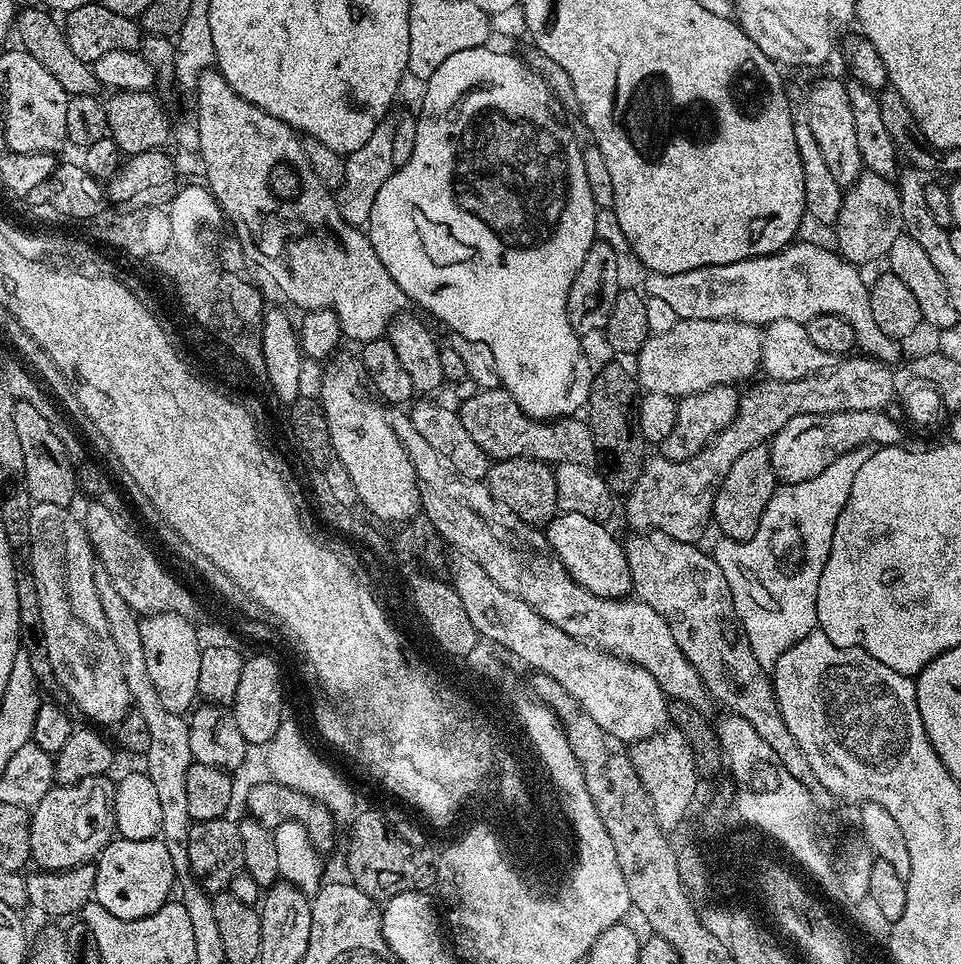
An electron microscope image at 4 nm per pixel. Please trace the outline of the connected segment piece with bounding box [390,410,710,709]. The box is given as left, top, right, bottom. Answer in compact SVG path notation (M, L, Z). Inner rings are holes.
M393 411L390 419L394 434L398 434L398 442L402 442L410 462L416 467L422 512L429 516L441 538L457 548L455 551L459 555L468 556L478 562L478 566L482 566L482 570L486 570L486 574L490 574L490 578L494 578L494 582L498 582L502 590L522 598L522 602L526 602L535 612L542 614L542 618L558 626L558 630L645 668L656 679L665 696L690 702L690 706L698 709L703 709L704 703L709 703L710 695L698 670L690 666L686 654L682 654L678 642L674 642L674 634L670 634L670 626L662 618L662 614L635 598L607 600L598 598L598 594L590 594L590 590L578 586L578 582L574 582L572 575L565 570L554 550L548 545L547 535L537 525L522 522L522 518L518 518L514 510L502 506L502 502L498 502L494 494L490 494L487 483L467 480L458 475L454 466L450 466L450 462L446 462L446 458L442 458L442 454L438 454L438 450L434 450L434 446L430 446L430 442L426 442L422 434L418 434L418 429L407 411Z

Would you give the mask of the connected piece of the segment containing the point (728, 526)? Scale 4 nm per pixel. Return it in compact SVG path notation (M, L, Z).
M767 443L750 446L750 450L746 450L746 454L741 454L735 460L734 466L730 466L730 474L726 474L712 503L711 523L720 527L721 537L730 540L754 538L758 530L758 522L762 522L762 514L778 487L768 449Z

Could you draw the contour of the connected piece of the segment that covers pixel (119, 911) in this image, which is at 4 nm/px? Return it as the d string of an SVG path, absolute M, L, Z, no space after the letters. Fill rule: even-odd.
M113 838L96 857L96 881L94 882L95 903L102 906L102 910L110 910L114 918L123 920L137 920L154 914L163 904L169 903L171 894L177 887L174 865L170 862L169 851L160 838L154 840L121 840Z

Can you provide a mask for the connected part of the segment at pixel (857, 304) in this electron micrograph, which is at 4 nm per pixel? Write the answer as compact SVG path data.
M793 242L781 252L772 256L755 256L742 262L729 264L711 264L702 266L698 270L686 270L682 274L651 273L647 278L648 296L663 298L674 310L674 314L682 320L737 320L747 324L766 326L770 322L798 322L807 325L808 321L818 318L822 314L834 314L850 326L854 326L854 338L857 347L873 359L881 363L894 364L900 356L901 343L884 334L874 319L870 307L871 289L867 281L860 277L861 269L850 263L840 255L839 251L831 247L823 248L820 244L800 244Z

